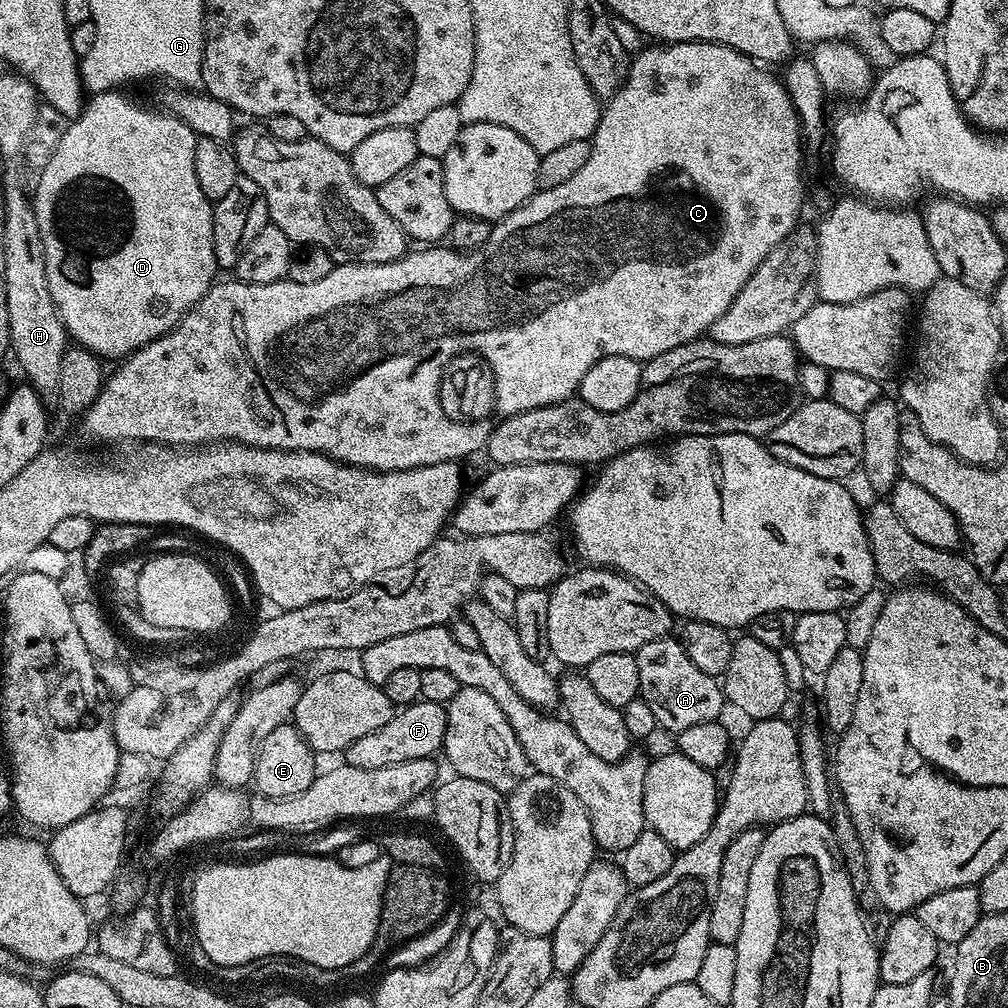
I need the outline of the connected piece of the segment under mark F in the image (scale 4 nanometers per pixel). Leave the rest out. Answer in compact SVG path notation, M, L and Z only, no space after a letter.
M419 699L413 704L405 704L399 710L393 711L390 722L386 722L386 726L378 726L378 730L370 730L370 734L358 738L358 742L350 742L350 746L342 753L342 760L350 766L358 766L358 770L378 770L382 766L398 766L402 762L414 762L414 758L435 757L443 749L445 738L445 705Z

